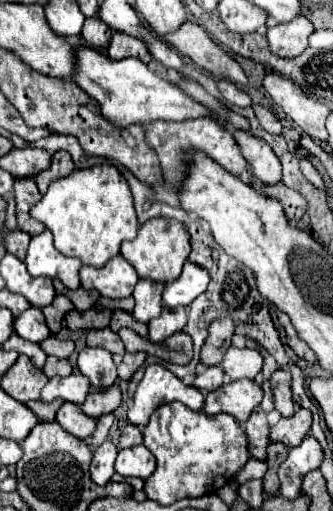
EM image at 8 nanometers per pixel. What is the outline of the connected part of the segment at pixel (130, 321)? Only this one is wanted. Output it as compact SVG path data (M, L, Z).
M114 310L110 328L112 328L114 332L118 332L120 328L132 328L132 330L138 332L140 336L144 336L144 338L148 336L148 326L146 326L146 324L140 324L130 312L124 312L124 310Z

